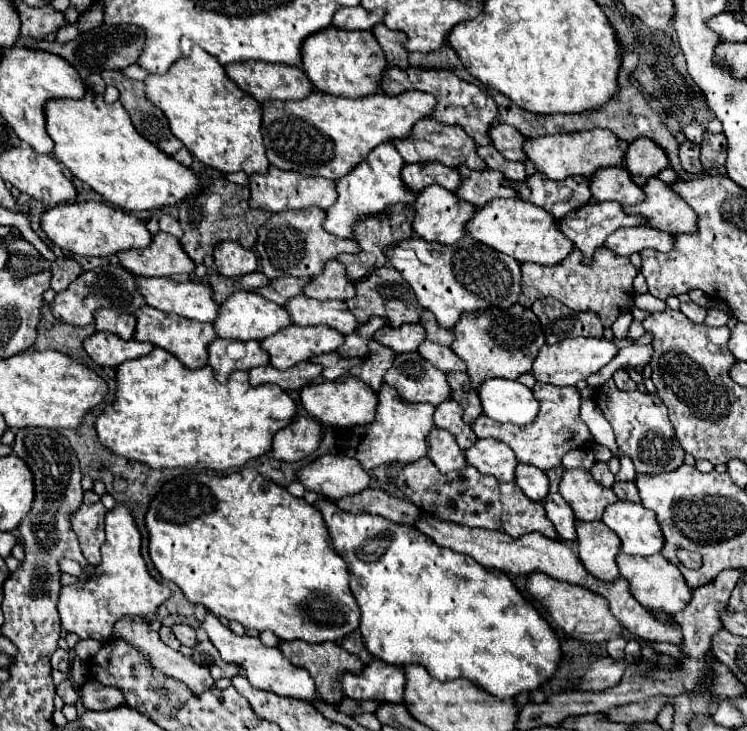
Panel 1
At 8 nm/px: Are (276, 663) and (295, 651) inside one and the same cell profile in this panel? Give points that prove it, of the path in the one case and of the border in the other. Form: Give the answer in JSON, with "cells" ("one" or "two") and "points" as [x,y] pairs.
{"cells":"two","points":[[277,647],[284,655],[284,658],[287,658],[298,668],[305,668],[310,673],[315,682],[318,698]]}

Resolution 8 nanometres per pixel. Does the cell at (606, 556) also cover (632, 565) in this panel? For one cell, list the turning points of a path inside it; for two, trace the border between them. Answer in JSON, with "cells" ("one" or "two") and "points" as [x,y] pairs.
{"cells":"two","points":[[621,553],[618,554],[618,557],[616,558],[621,577]]}

